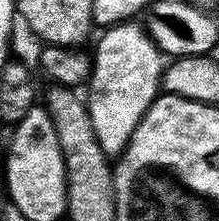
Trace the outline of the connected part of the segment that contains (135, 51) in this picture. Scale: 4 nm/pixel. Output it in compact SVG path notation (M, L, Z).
M141 22L114 23L111 27L105 28L101 34L98 44L92 47L92 66L88 80L90 92L85 92L84 98L88 117L92 117L92 133L96 133L96 141L100 141L100 149L104 149L104 153L108 156L118 157L128 145L136 125L140 125L146 110L160 94L164 56Z

